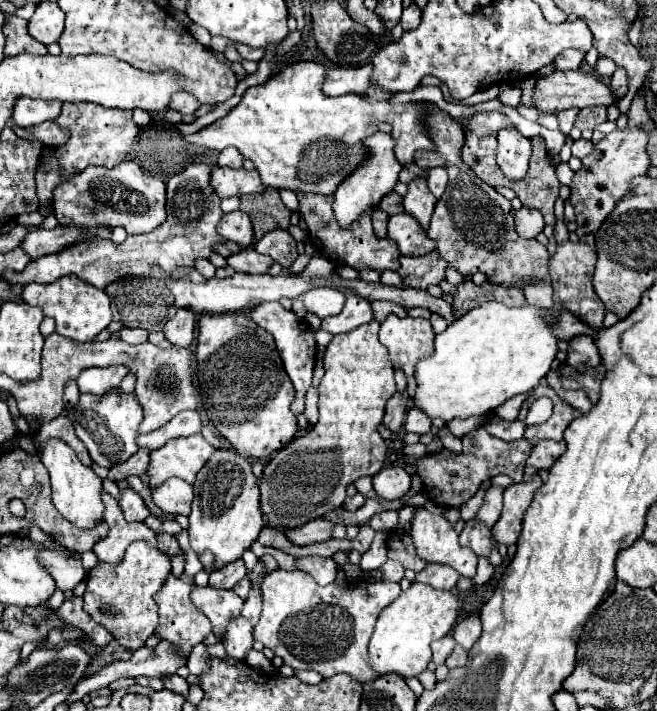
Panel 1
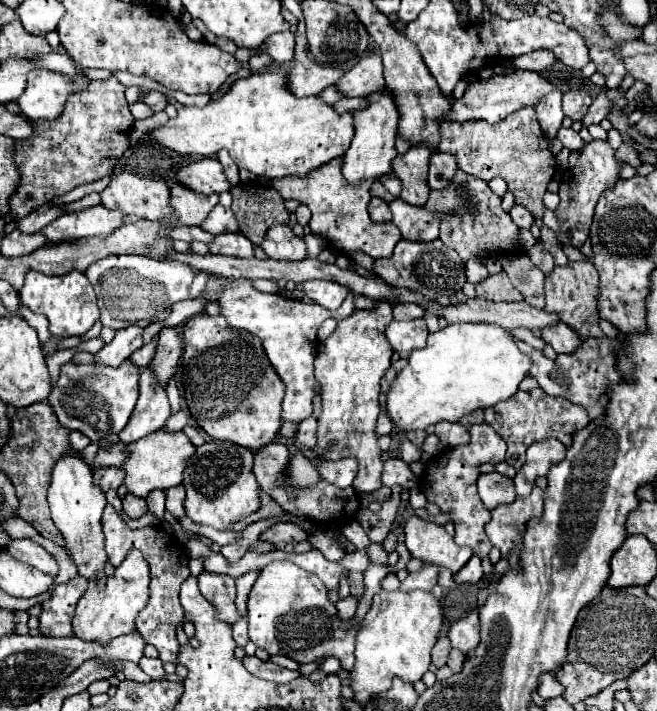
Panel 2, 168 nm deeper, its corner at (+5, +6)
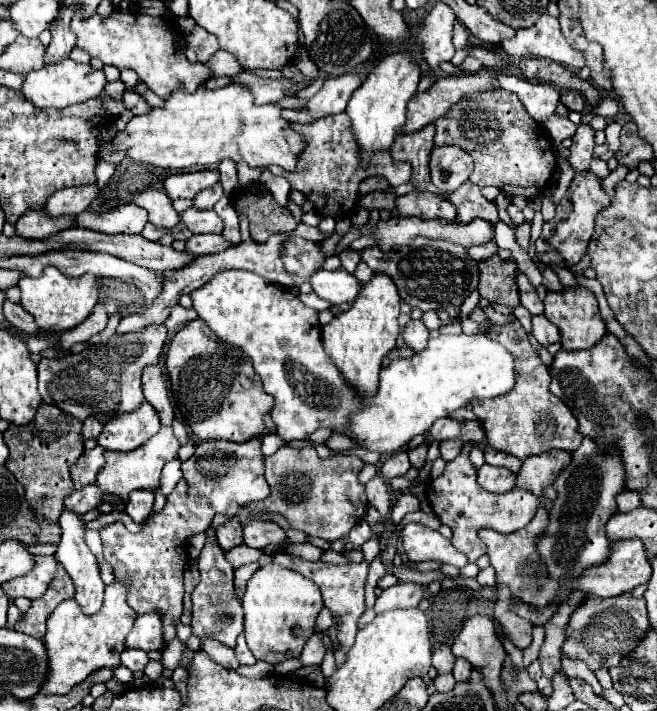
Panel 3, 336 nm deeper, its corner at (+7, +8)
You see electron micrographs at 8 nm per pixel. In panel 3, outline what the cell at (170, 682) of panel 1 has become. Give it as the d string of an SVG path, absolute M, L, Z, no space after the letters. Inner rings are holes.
M126 649L126 651L122 653L122 665L128 667L132 673L136 673L136 671L144 671L146 663L148 663L148 655L146 655L144 651Z

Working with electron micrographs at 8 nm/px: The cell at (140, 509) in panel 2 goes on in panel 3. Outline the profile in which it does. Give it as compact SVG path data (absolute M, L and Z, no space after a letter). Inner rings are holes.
M132 491L128 503L126 503L126 513L130 515L132 521L142 523L150 513L154 505L154 493L152 491Z

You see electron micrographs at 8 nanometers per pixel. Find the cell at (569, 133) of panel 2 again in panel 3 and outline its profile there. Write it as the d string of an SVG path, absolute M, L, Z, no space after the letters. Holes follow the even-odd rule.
M552 115L552 119L548 119L546 129L548 129L554 145L560 145L564 139L570 139L576 133L576 125L568 117L558 117L558 115Z

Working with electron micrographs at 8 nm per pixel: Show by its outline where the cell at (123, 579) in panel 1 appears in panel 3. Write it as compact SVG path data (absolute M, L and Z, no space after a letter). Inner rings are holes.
M114 581L112 585L106 587L104 605L96 615L86 615L74 599L68 599L56 607L56 611L48 617L48 631L44 635L52 671L48 683L44 683L42 693L64 695L76 683L84 681L92 671L98 671L102 667L108 669L120 667L120 655L125 649L124 639L136 619L136 613L126 603L126 595L128 587L122 581Z

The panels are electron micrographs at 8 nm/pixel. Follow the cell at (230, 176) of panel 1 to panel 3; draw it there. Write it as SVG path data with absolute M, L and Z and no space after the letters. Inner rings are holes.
M202 169L202 171L188 171L170 175L164 181L164 191L170 199L194 199L194 195L202 189L208 189L218 183L216 169Z

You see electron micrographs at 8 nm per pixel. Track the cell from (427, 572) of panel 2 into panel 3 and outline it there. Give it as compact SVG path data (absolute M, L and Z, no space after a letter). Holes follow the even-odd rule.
M398 583L382 591L382 595L376 599L374 611L380 613L380 611L396 609L396 607L418 607L422 597L424 597L424 585Z

